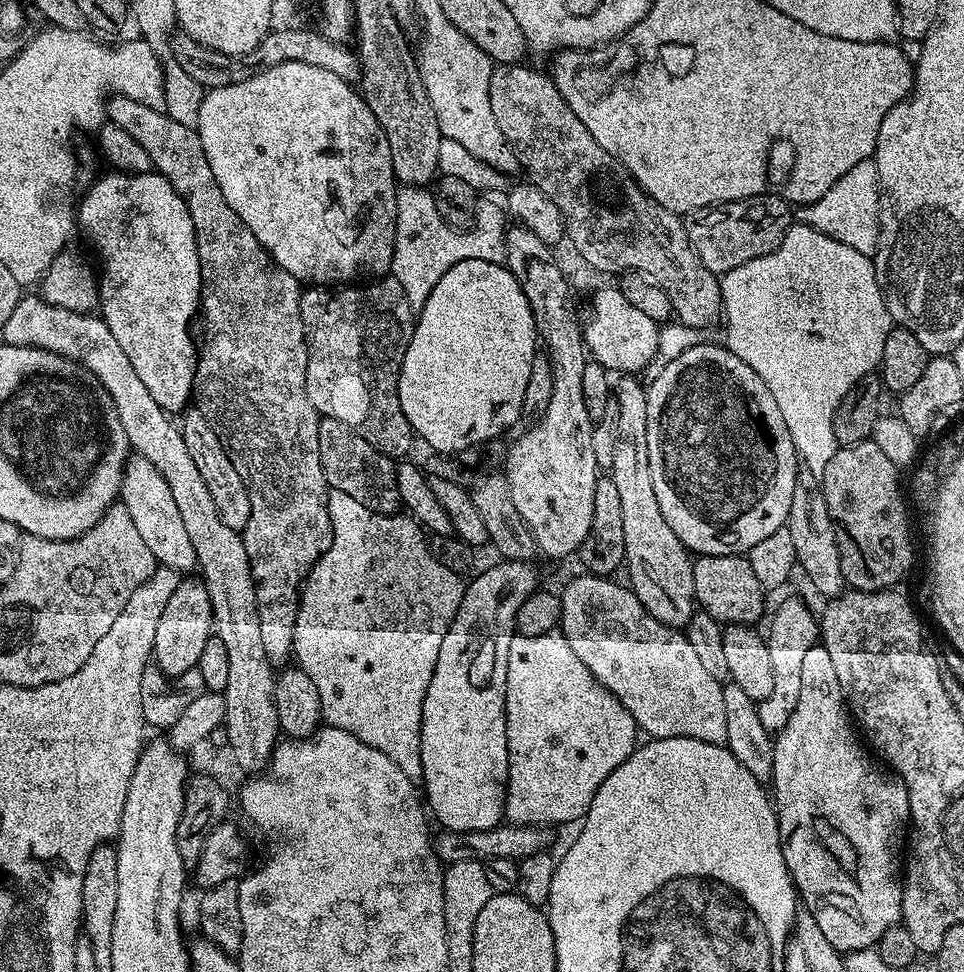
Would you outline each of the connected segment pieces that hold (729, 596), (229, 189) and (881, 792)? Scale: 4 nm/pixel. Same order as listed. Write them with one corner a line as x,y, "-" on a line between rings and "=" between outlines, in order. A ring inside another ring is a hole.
747,555
743,556
701,556
692,561
694,590
697,605
706,614
710,614
721,625
755,625
756,619
764,612
766,589
758,582
=
282,62
273,68
257,71
237,84
207,89
198,110
195,130
202,138
206,162
210,162
214,178
218,178
218,186
222,189
226,202
230,202
230,210
234,210
234,214
238,214
238,218
242,218
242,222
246,222
246,226
254,230
254,238
262,242
274,262
282,266
282,270
289,272
295,280
308,286
340,286
345,282
359,281
356,280
359,276
380,278
391,269
396,237
398,181
390,162
390,142
386,142
386,134
378,118
374,118
370,106
366,106
363,95
353,85
338,78
338,74
330,74
330,70
322,70
322,66
306,66
306,62
=
818,642
804,655
804,661
802,661
802,690
798,693
798,706
794,706
794,714
790,714
790,722
786,722
782,731
775,733
773,774
770,784
771,787
776,787
774,804
778,809
780,831
787,834
783,841
784,857
788,871
792,873
792,883
796,886
803,907
814,918
814,922
818,922
818,930
822,930
822,934
826,934
826,942
830,942
830,946
834,946
841,954
857,952
863,948
875,949
882,934
886,934
888,928
901,923
904,886
902,883
902,864
899,864
896,859
900,856
900,847
903,844
905,847
906,833
910,828
910,802
906,799
906,789
903,783
898,782
895,775
885,771
875,759
868,760
868,756
870,757
869,749
858,739
858,732
853,724
853,717
846,707
844,691
838,682
838,674
834,670
834,662
830,659
828,651
824,649
823,643

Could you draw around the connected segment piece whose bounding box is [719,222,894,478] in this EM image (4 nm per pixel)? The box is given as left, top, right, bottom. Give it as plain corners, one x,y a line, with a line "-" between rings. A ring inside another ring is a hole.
794,222
787,230
782,238
782,242
777,246
777,250
782,250
782,256
794,256
798,260
798,278
794,272
794,280
790,280
786,286
782,284
782,288
776,288
772,296
758,296
758,266
764,262
742,262
742,266
734,266
734,270
723,273
719,277
720,293
724,299
722,305
722,325
724,324
724,340
723,347
729,352
733,352
738,358
742,358
742,362
746,362
758,374
758,378
762,378
766,382
766,386
770,390
770,394
774,394
774,402
778,402
778,410
782,410
782,418
786,422
786,430
790,430
790,438
796,447
796,454
801,465
804,464
810,471
816,475
816,478
823,477
826,466
830,462
830,458
834,458
838,447
834,438
834,414
838,410
838,406
842,402
842,398
846,398
846,394
861,378
869,374
875,373
880,366
882,358
882,346
886,346
886,334
894,326
892,315
888,312
888,307
884,301
884,291
880,288
880,283
876,277
876,266
873,257
866,254
858,254
858,250
853,250
851,246
846,246
846,242
838,242
834,238
830,238
826,234
822,234
818,230
814,230
805,224

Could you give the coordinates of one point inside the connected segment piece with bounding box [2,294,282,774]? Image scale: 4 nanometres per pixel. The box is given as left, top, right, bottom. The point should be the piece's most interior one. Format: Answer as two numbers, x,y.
251,718

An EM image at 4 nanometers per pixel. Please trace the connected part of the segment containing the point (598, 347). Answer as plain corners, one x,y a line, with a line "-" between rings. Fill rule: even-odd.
601,286
591,293
592,309
588,312
588,321
583,321
584,348
595,363
620,374
640,374
647,369
658,350
661,325
646,318
642,310
630,306
620,292
619,287

